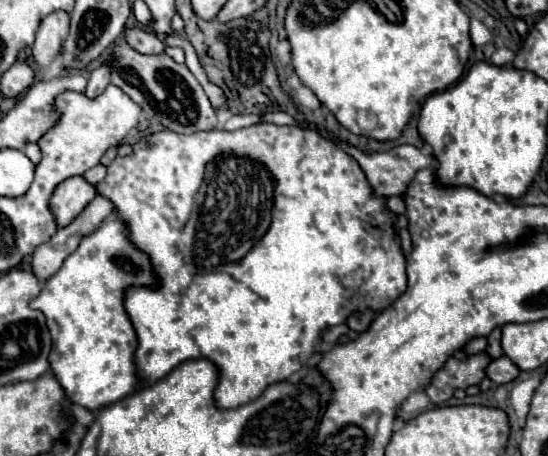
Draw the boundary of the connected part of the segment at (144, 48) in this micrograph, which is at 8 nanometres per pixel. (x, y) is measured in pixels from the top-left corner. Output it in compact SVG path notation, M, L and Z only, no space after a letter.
M130 28L126 30L126 42L142 52L142 54L162 54L164 52L164 42L158 40L158 36L150 30L142 30L142 28Z

